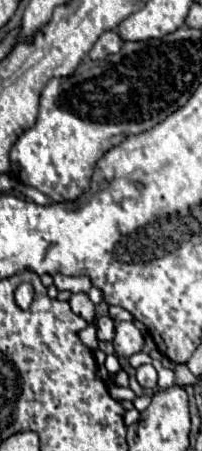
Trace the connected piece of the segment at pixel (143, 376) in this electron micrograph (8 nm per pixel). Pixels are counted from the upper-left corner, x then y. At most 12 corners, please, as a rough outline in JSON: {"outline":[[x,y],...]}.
{"outline":[[153,365],[137,369],[141,387],[157,389],[157,371]]}

